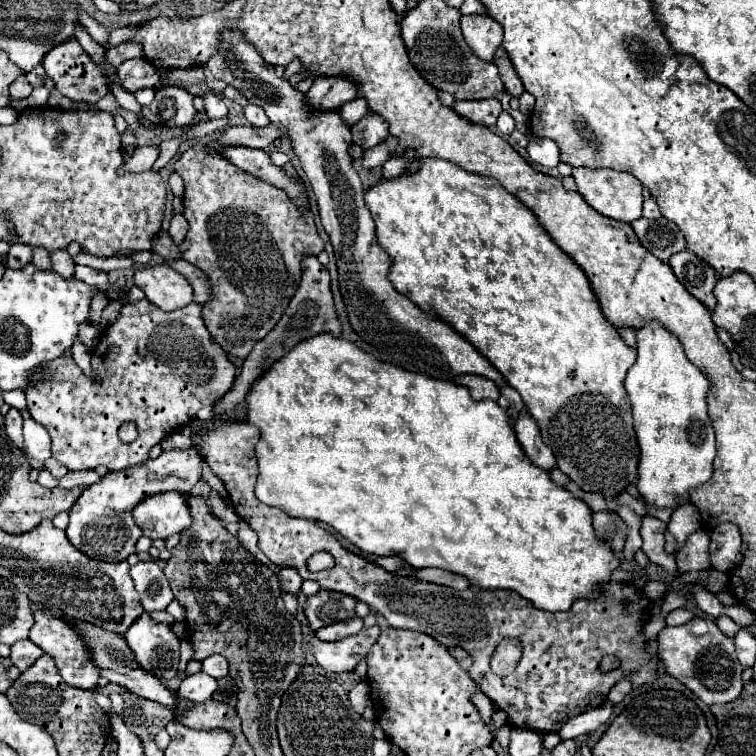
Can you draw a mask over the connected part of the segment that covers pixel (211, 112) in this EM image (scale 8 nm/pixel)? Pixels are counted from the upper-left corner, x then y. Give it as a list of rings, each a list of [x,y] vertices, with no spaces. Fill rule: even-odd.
[[[206,91],[202,97],[204,97],[204,109],[206,109],[208,119],[220,119],[228,115],[226,103],[220,95],[214,95],[214,91]]]

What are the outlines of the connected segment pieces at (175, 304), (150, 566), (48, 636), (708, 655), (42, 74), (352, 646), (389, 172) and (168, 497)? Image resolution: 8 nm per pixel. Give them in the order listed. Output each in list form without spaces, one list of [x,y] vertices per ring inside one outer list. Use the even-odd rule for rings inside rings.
[[[170,265],[140,267],[134,271],[134,283],[146,293],[146,299],[162,311],[176,311],[192,303],[192,285]]]
[[[140,561],[138,565],[130,567],[130,577],[134,581],[134,587],[140,595],[140,603],[146,613],[164,611],[168,603],[174,599],[168,579],[162,575],[162,569],[156,563]]]
[[[36,611],[34,625],[30,629],[30,641],[36,643],[44,653],[48,653],[56,661],[56,667],[68,685],[80,687],[80,689],[94,689],[96,687],[96,683],[100,679],[98,669],[88,659],[86,645],[82,645],[82,639],[78,639],[76,631],[72,627],[68,627],[66,621],[60,621],[60,617],[52,617],[46,611]]]
[[[694,617],[680,627],[662,629],[658,635],[658,655],[662,657],[666,673],[684,683],[700,701],[706,705],[730,703],[742,691],[742,665],[734,655],[734,639],[726,637],[710,619],[706,619],[706,633],[696,635],[694,625],[698,621],[700,617]]]
[[[40,65],[40,67],[32,69],[30,73],[26,73],[26,79],[28,79],[28,83],[30,83],[32,87],[42,87],[44,81],[46,81],[46,71],[44,71],[44,67]]]
[[[380,625],[374,627],[364,627],[358,635],[352,635],[344,641],[334,641],[334,643],[322,643],[318,639],[312,639],[312,653],[316,657],[316,663],[330,671],[330,673],[344,673],[344,671],[354,671],[360,659],[366,657],[370,647],[376,643],[380,637]]]
[[[392,157],[382,165],[382,179],[394,179],[400,175],[400,171],[404,169],[406,161],[404,157]]]
[[[178,491],[156,493],[134,507],[132,517],[150,539],[166,539],[190,527],[192,517],[186,499]]]

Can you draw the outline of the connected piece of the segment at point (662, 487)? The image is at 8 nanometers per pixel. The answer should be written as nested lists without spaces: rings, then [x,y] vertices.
[[[658,321],[644,323],[636,329],[636,349],[638,359],[634,367],[628,369],[624,381],[640,445],[640,477],[636,487],[652,507],[674,509],[688,503],[688,489],[712,477],[716,445],[712,421],[706,413],[710,383],[706,375],[688,361],[678,337]]]

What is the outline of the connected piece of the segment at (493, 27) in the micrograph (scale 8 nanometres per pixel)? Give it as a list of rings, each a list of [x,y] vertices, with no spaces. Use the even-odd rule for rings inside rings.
[[[462,15],[462,35],[468,47],[484,61],[492,61],[502,43],[502,27],[488,15]]]

